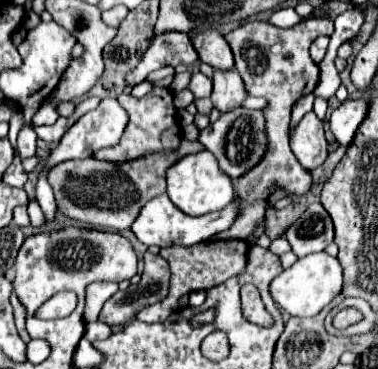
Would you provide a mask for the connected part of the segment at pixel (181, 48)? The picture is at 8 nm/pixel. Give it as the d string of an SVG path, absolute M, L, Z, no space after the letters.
M168 32L156 36L146 50L142 62L134 68L134 72L126 74L126 86L136 86L146 80L146 76L162 66L180 66L180 64L194 64L198 54L188 38L182 32Z

